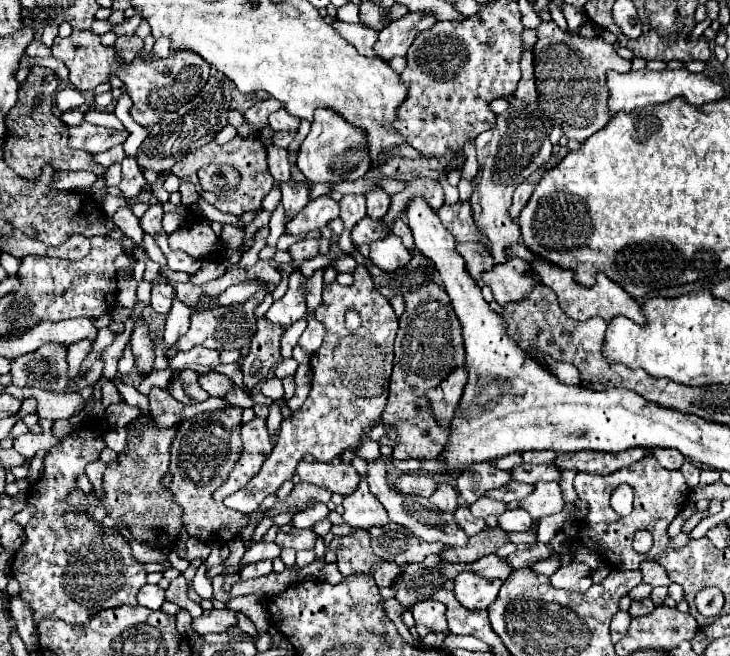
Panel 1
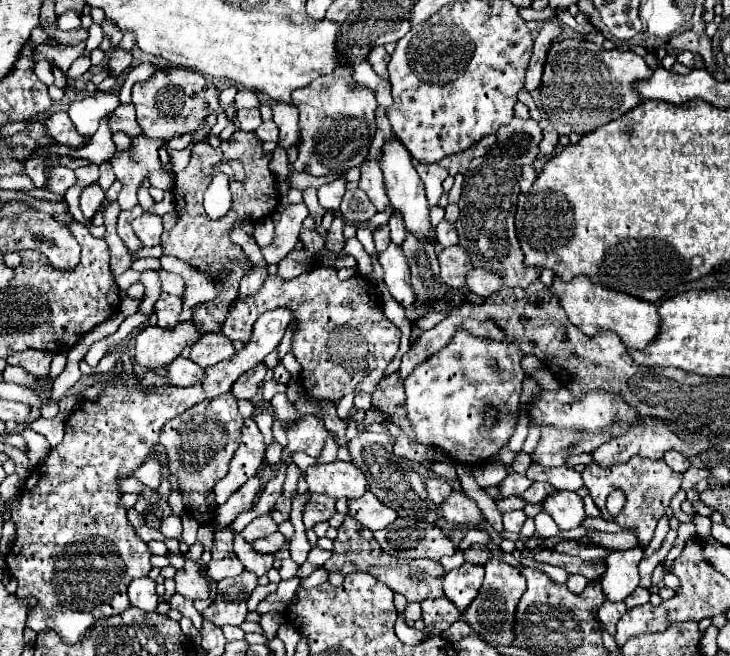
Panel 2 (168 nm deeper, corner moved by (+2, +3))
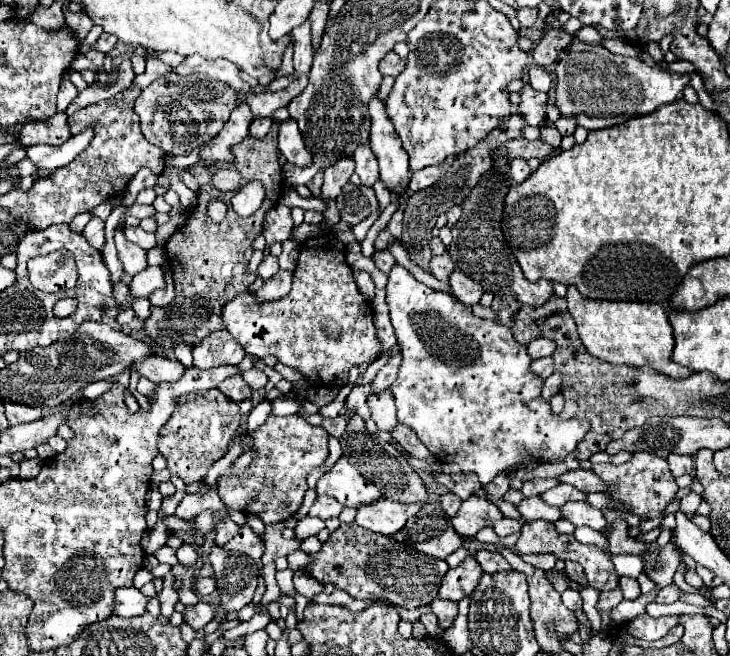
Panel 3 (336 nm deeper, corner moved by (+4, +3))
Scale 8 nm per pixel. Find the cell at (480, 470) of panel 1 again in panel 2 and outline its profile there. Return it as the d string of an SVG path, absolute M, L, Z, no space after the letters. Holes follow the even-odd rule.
M513 472L513 474L509 474L509 476L501 482L499 490L501 490L503 498L505 498L505 496L517 496L517 494L521 494L523 490L527 490L531 484L533 484L533 482L531 482L529 478L519 476L517 472Z

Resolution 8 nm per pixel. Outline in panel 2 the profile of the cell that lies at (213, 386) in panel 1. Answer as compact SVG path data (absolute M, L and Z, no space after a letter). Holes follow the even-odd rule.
M177 356L169 366L165 366L165 370L167 370L165 378L171 386L191 386L203 376L201 366L197 366L189 358L181 358L181 356Z

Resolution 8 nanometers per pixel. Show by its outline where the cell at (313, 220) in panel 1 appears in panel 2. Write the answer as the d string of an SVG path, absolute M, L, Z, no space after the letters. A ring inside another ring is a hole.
M339 174L337 180L329 182L329 184L323 184L319 188L319 204L325 208L325 210L331 210L331 208L339 208L341 204L341 198L345 194L345 184L347 184L347 176L345 174Z

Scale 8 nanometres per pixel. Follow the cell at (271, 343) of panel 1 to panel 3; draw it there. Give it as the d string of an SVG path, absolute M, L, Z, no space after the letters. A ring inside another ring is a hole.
M231 376L231 378L223 380L223 384L219 384L219 390L221 390L225 396L231 396L231 400L235 400L235 402L247 400L247 398L251 398L251 394L253 394L251 386L243 380L243 376Z

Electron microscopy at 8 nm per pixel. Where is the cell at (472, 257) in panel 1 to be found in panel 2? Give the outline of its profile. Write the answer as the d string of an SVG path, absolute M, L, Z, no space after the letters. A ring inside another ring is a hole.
M459 246L443 248L439 252L439 264L441 264L441 278L451 288L463 288L467 272L473 270L469 256Z

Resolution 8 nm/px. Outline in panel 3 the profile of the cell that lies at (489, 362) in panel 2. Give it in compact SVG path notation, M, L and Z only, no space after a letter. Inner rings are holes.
M395 264L389 272L389 282L387 282L387 304L389 304L389 316L391 316L391 324L395 328L395 336L397 342L401 346L401 354L403 354L403 362L399 368L399 376L397 380L391 384L391 392L395 396L395 406L397 406L397 418L401 424L409 426L417 438L441 460L441 462L455 462L461 466L463 472L475 472L481 480L481 484L489 484L501 470L517 470L529 462L539 462L539 460L559 460L563 456L567 456L567 452L571 452L571 448L575 448L575 444L579 440L583 440L589 424L587 420L561 420L559 416L551 414L551 406L541 398L541 388L543 388L543 380L539 376L535 376L529 370L531 364L531 356L527 354L527 346L523 344L515 344L511 330L507 326L495 324L493 320L481 320L475 318L471 314L471 310L461 304L459 300L455 300L453 294L447 292L437 292L427 288L425 284L421 284L419 280L415 280L415 276L403 268L401 264Z

